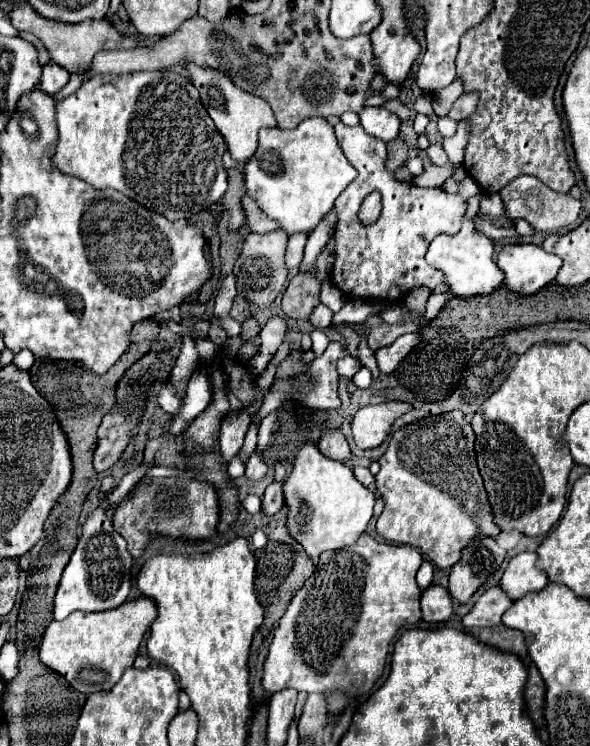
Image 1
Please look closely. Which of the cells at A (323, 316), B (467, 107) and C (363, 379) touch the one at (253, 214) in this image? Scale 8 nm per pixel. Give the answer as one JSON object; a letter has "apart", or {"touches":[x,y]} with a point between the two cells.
{"A":"apart","B":"apart","C":"apart"}

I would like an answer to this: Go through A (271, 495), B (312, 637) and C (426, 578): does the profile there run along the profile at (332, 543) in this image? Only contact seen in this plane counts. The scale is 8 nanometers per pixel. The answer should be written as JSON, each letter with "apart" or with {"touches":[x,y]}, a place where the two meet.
{"A":{"touches":[283,494]},"B":{"touches":[341,548]},"C":"apart"}

